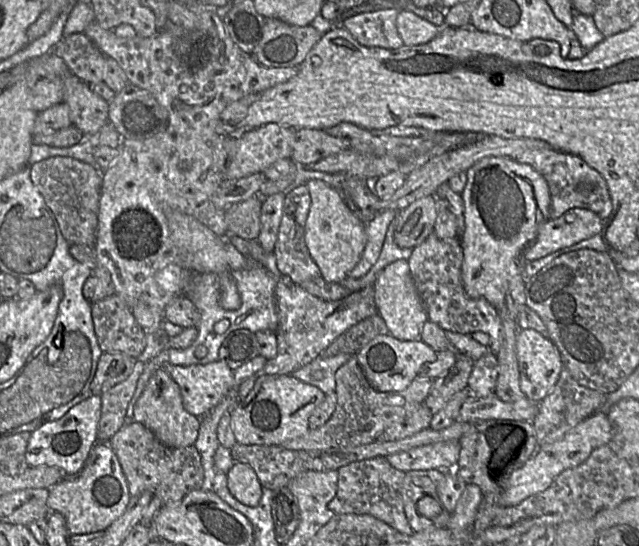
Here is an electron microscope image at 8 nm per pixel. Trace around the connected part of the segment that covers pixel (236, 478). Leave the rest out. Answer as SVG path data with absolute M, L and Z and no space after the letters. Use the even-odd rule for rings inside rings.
M236 462L225 475L228 490L236 500L246 506L259 503L263 487L250 465Z

